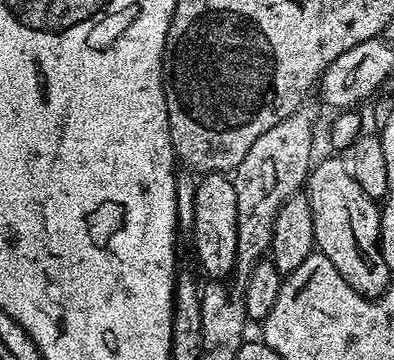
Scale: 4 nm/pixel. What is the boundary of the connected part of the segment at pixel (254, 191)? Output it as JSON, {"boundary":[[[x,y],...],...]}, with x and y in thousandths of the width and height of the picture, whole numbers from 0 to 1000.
{"boundary":[[[766,292],[736,325],[726,325],[716,336],[706,336],[706,347],[695,347],[695,358],[675,358],[675,369],[665,369],[665,381],[655,381],[655,392],[645,392],[645,403],[635,403],[635,425],[624,425],[624,436],[614,436],[614,458],[604,458],[594,478],[589,508],[594,533],[602,536],[602,714],[594,764],[596,772],[609,772],[609,781],[627,778],[629,767],[640,761],[642,747],[650,744],[650,733],[683,706],[688,647],[695,636],[698,606],[706,603],[706,586],[721,561],[751,542],[754,533],[759,533],[764,522],[774,517],[784,472],[794,461],[797,439],[792,442],[792,350],[797,350],[802,342],[802,308],[797,300],[782,294],[784,292]]]}

